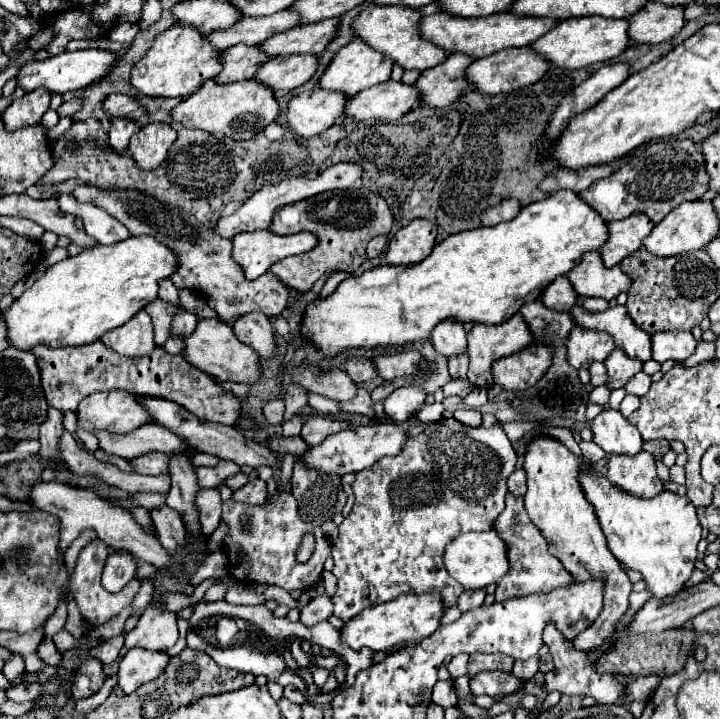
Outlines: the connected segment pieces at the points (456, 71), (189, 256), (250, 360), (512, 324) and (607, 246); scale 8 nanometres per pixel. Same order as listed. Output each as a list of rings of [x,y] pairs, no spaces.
[[[451,54],[443,64],[421,72],[413,84],[419,92],[419,104],[427,108],[445,108],[453,104],[467,88],[463,74],[471,62],[467,54]]]
[[[79,184],[73,190],[77,202],[89,202],[103,210],[107,210],[113,218],[117,218],[133,236],[155,236],[157,242],[171,246],[175,250],[175,258],[179,266],[171,276],[177,288],[191,288],[207,294],[209,306],[219,314],[221,320],[233,322],[239,314],[247,312],[263,312],[265,316],[279,316],[287,306],[287,286],[281,284],[273,274],[263,274],[257,280],[245,280],[239,264],[231,258],[231,239],[219,238],[211,234],[211,228],[201,224],[191,214],[161,202],[155,196],[147,196],[135,190],[123,188],[99,188],[91,184]]]
[[[201,318],[197,322],[197,328],[187,334],[187,338],[183,340],[185,348],[183,348],[183,358],[193,364],[195,368],[211,374],[213,378],[221,380],[221,382],[241,382],[241,384],[253,384],[261,370],[259,370],[259,354],[255,354],[255,350],[251,350],[251,346],[239,342],[239,338],[233,334],[231,326],[227,326],[225,322],[217,320],[217,318]]]
[[[515,314],[507,322],[497,324],[497,326],[475,324],[467,334],[467,342],[469,342],[469,358],[471,358],[467,378],[471,384],[475,382],[473,386],[481,388],[481,386],[491,386],[491,364],[495,360],[523,350],[525,346],[529,346],[533,342],[533,338],[531,338],[531,332],[527,330],[527,324],[523,322],[523,318],[519,314]]]
[[[635,212],[625,220],[609,222],[607,228],[609,228],[609,238],[599,252],[601,252],[603,264],[611,268],[641,246],[643,238],[649,236],[653,228],[653,222],[645,214]]]

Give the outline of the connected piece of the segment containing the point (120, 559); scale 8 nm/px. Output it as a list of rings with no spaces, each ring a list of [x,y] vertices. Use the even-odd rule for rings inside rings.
[[[115,550],[109,554],[103,570],[103,588],[109,592],[119,592],[135,576],[137,558],[129,550]]]

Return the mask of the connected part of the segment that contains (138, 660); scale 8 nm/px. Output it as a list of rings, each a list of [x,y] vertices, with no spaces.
[[[131,648],[119,666],[119,688],[125,694],[135,692],[139,686],[143,686],[149,680],[155,680],[163,668],[167,668],[167,662],[171,660],[169,654],[157,652],[157,650],[143,650],[143,648]]]

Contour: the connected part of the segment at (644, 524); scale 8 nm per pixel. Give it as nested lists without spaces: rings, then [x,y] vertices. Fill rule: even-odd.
[[[587,470],[579,474],[579,482],[587,500],[595,506],[595,514],[607,536],[609,550],[627,568],[643,574],[651,596],[663,600],[685,590],[695,570],[697,544],[701,540],[701,524],[697,520],[695,506],[685,496],[667,490],[651,500],[643,500],[617,490],[605,478],[591,478]]]

